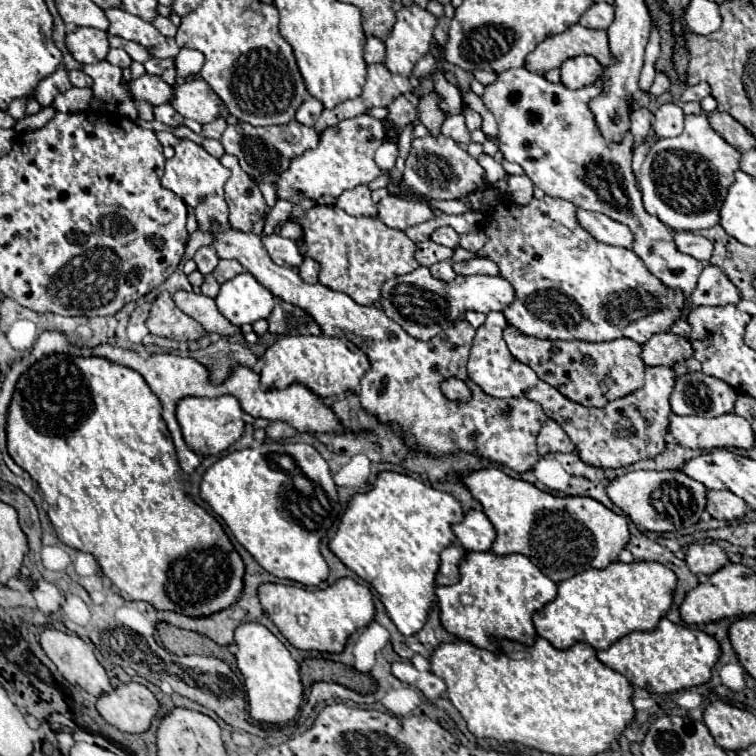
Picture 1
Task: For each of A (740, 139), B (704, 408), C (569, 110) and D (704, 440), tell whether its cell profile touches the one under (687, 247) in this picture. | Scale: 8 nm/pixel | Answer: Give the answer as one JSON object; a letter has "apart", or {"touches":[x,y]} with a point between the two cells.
{"A":"apart","B":"apart","C":{"touches":[685,252]},"D":"apart"}

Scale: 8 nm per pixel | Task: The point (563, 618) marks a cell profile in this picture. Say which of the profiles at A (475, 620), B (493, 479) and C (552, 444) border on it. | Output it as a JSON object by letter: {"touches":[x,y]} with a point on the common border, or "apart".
{"A":{"touches":[542,607]},"B":{"touches":[586,569]},"C":"apart"}

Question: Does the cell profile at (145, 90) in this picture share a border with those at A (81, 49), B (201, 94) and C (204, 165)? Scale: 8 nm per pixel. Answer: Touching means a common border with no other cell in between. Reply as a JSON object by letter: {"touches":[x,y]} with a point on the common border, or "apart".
{"A":"apart","B":{"touches":[172,93]},"C":"apart"}

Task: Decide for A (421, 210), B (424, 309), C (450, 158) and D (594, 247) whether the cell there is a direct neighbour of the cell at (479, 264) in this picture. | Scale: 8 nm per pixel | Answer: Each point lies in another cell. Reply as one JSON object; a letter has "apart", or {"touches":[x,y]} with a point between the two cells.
{"A":"apart","B":{"touches":[478,274]},"C":"apart","D":{"touches":[490,260]}}

